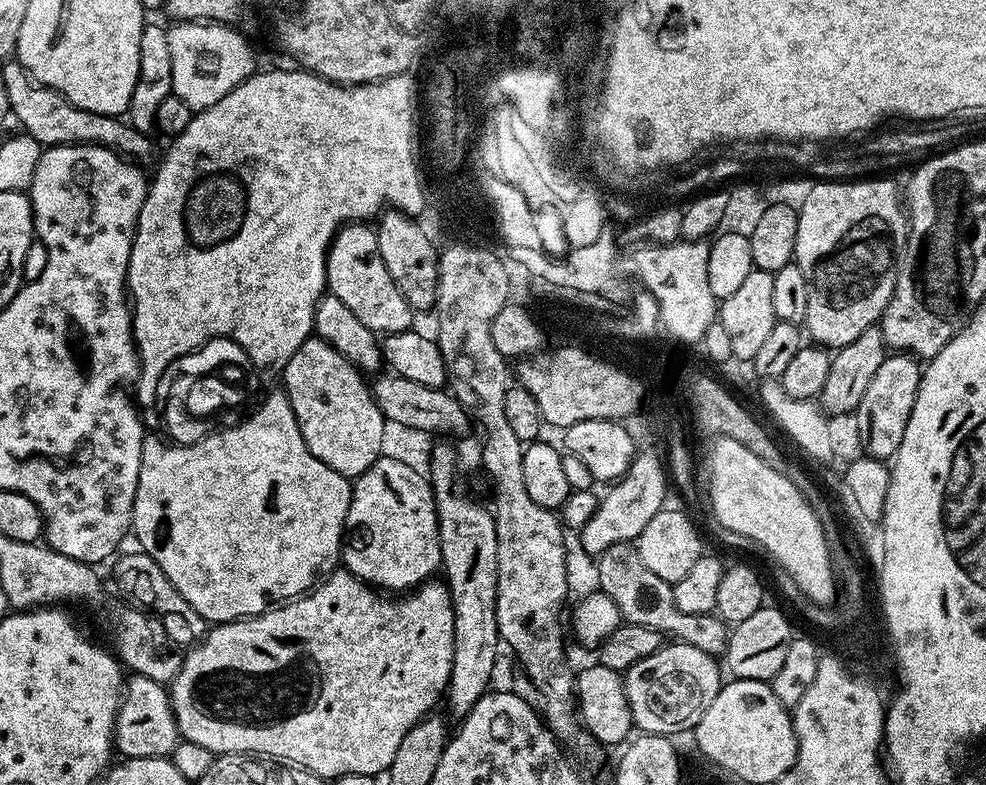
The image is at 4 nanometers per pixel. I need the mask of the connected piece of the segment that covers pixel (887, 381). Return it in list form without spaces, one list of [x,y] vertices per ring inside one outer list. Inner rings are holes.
[[[907,354],[885,355],[855,410],[863,455],[885,462],[895,457],[898,446],[902,446],[902,434],[906,434],[906,422],[910,422],[914,410],[914,398],[918,398],[921,371],[921,365]]]

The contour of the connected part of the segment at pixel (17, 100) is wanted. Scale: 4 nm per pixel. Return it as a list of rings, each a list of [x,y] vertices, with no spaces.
[[[19,62],[3,65],[2,79],[6,86],[11,115],[21,124],[27,135],[33,136],[41,146],[54,144],[101,144],[104,148],[113,148],[121,156],[141,165],[148,166],[152,160],[152,144],[143,132],[134,130],[131,124],[119,116],[103,116],[90,110],[74,106],[62,93],[40,84],[32,79]]]

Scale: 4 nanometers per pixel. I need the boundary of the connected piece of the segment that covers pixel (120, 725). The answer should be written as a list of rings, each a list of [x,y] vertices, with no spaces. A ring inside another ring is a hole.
[[[129,675],[116,716],[114,746],[125,759],[134,757],[167,757],[179,743],[179,728],[172,710],[169,689],[145,676]]]

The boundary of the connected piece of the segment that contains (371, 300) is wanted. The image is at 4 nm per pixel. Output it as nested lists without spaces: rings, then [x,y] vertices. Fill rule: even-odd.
[[[364,222],[345,224],[332,245],[328,248],[328,287],[331,295],[337,296],[350,309],[350,314],[377,334],[407,332],[413,327],[414,311],[406,298],[399,292],[394,278],[386,268],[379,250],[375,231]]]

